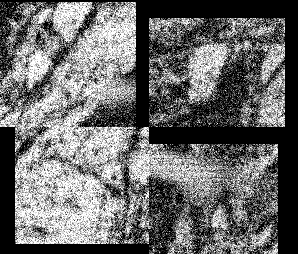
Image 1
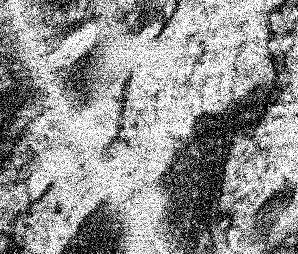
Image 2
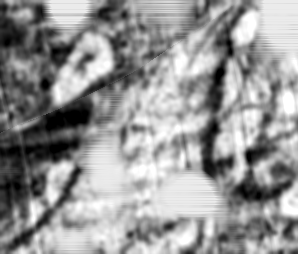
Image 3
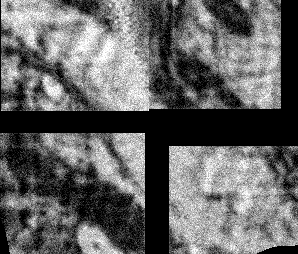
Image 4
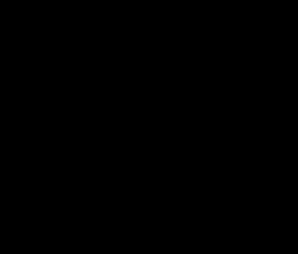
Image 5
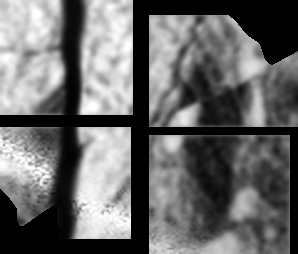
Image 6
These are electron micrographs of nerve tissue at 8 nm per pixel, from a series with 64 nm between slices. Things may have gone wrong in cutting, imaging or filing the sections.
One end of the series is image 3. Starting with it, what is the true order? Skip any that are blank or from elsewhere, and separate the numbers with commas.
3, 1, 4, 2, 6

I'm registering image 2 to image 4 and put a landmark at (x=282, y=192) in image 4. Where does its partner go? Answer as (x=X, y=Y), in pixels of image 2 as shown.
(x=264, y=38)

